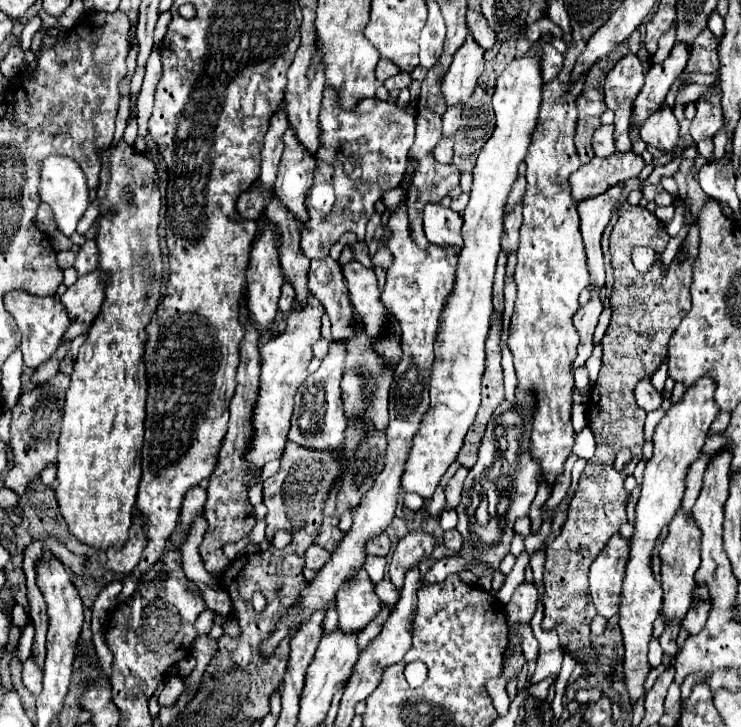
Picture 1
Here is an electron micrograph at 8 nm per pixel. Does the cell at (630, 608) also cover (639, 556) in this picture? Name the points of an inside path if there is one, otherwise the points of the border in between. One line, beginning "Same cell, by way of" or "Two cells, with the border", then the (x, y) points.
Same cell, by way of (633, 608)

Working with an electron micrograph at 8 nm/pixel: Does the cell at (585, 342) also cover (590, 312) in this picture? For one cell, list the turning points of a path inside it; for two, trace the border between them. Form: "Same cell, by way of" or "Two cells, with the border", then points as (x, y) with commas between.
Same cell, by way of (585, 327)

